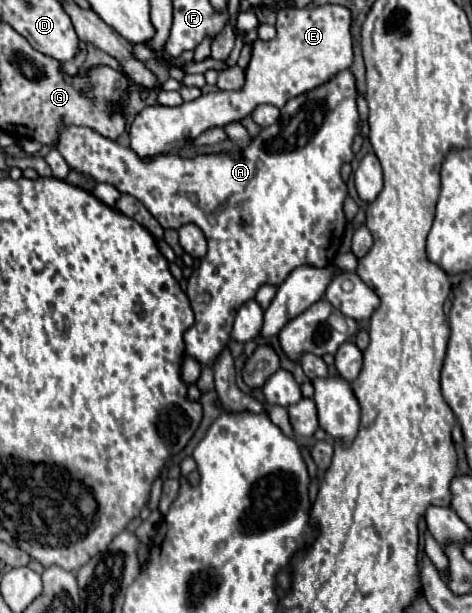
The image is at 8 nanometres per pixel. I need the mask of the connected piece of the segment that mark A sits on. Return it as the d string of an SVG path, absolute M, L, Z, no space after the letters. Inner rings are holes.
M342 70L338 72L332 80L328 80L326 84L306 92L306 94L300 94L296 98L290 98L290 102L286 102L286 106L282 108L282 120L278 120L276 124L264 128L248 148L244 148L242 152L240 150L234 150L234 152L226 152L226 154L208 154L208 156L196 156L196 158L180 158L178 154L160 154L158 158L150 158L150 160L140 160L134 150L130 148L124 148L120 144L116 144L114 140L86 128L86 126L66 126L60 136L58 136L58 152L64 156L64 160L68 162L68 166L82 174L82 176L88 176L92 178L94 182L108 182L112 186L116 186L122 194L130 194L134 196L136 200L140 200L146 210L160 222L162 228L180 228L182 224L188 224L188 222L194 222L196 226L202 228L202 232L206 234L207 240L207 253L206 257L203 257L197 269L195 269L188 279L186 292L188 292L188 298L190 298L190 306L194 310L194 316L196 316L196 322L194 326L186 332L186 352L194 358L198 358L202 364L212 364L214 358L218 358L218 354L224 350L224 346L228 344L230 340L230 332L232 332L232 322L234 322L234 316L238 312L238 308L246 302L246 300L252 300L258 292L260 286L268 284L268 282L284 282L286 276L298 268L298 266L304 266L304 264L312 264L312 266L326 266L334 260L336 252L338 252L338 246L342 242L342 234L344 234L344 228L346 228L346 218L344 218L344 210L342 210L342 202L346 198L346 184L344 180L340 178L340 168L344 162L352 162L352 142L354 142L354 136L358 134L358 108L356 108L356 98L358 98L358 90L356 90L356 78L350 70Z

